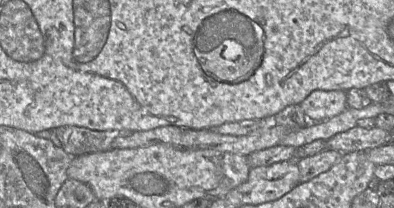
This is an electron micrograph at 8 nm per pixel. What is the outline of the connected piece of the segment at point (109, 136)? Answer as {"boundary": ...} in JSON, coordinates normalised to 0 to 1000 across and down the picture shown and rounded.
{"boundary":[[[155,606],[135,639],[157,683],[157,712],[178,750],[277,726],[287,673],[305,649],[299,625],[244,630],[198,606]]]}

